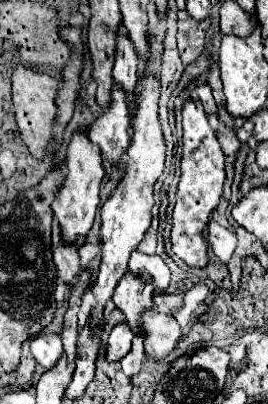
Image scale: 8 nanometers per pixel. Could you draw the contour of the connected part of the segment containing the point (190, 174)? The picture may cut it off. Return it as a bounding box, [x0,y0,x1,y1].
[170,83,226,267]

